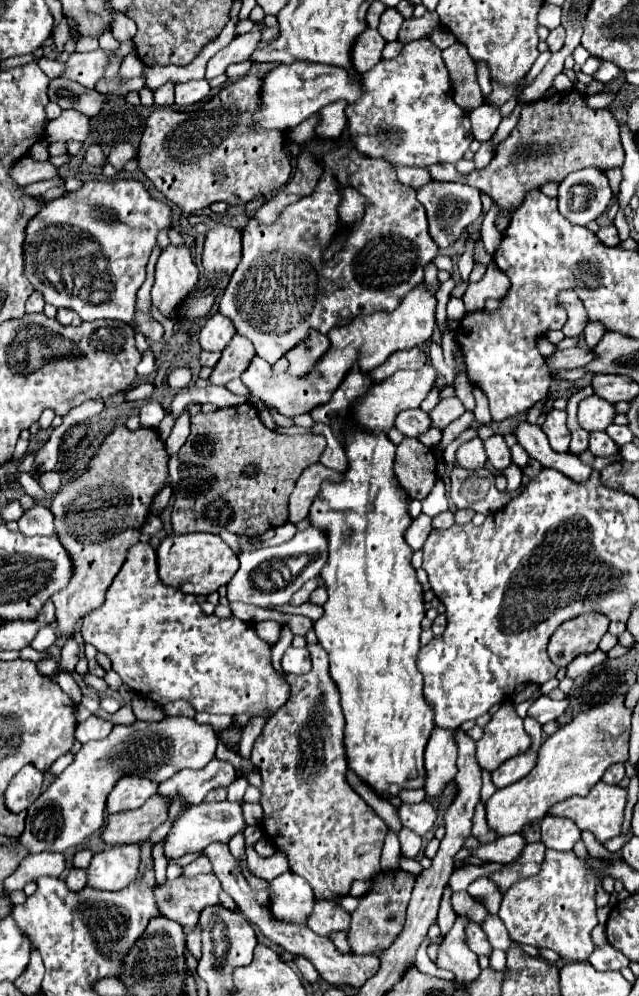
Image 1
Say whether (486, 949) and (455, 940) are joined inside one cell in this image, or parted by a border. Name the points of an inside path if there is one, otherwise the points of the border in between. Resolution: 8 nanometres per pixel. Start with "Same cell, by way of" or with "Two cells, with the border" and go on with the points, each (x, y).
Two cells, with the border (472, 921), (470, 925), (467, 926), (466, 929), (466, 937), (468, 940), (467, 944), (469, 945), (469, 948), (478, 957)

